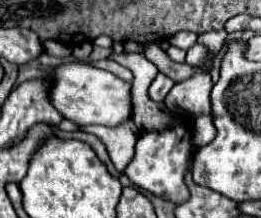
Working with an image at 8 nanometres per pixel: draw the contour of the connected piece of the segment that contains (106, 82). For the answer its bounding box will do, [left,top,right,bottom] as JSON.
[50,63,134,127]

